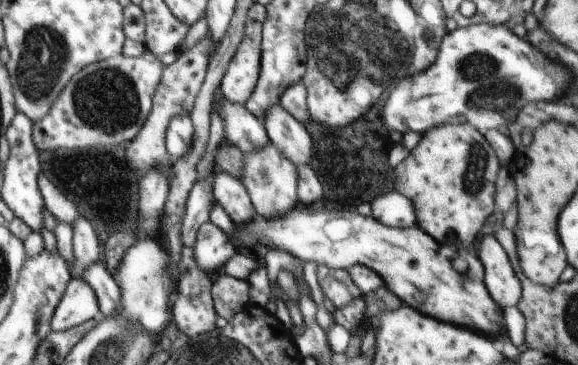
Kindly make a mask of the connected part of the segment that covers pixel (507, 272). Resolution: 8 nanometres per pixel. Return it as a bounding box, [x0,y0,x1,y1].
[479,235,522,309]

